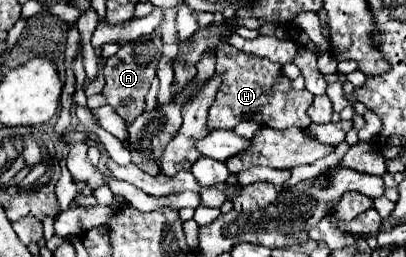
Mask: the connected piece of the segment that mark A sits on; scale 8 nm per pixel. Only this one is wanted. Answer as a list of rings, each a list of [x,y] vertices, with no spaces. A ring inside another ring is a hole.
[[[159,33],[147,35],[147,37],[139,37],[131,43],[125,43],[113,57],[109,57],[105,61],[105,89],[103,95],[107,97],[107,103],[127,121],[133,123],[133,119],[137,119],[143,113],[145,107],[145,95],[149,91],[151,81],[155,79],[157,67],[159,67],[159,59],[163,55],[163,41],[159,37]]]

